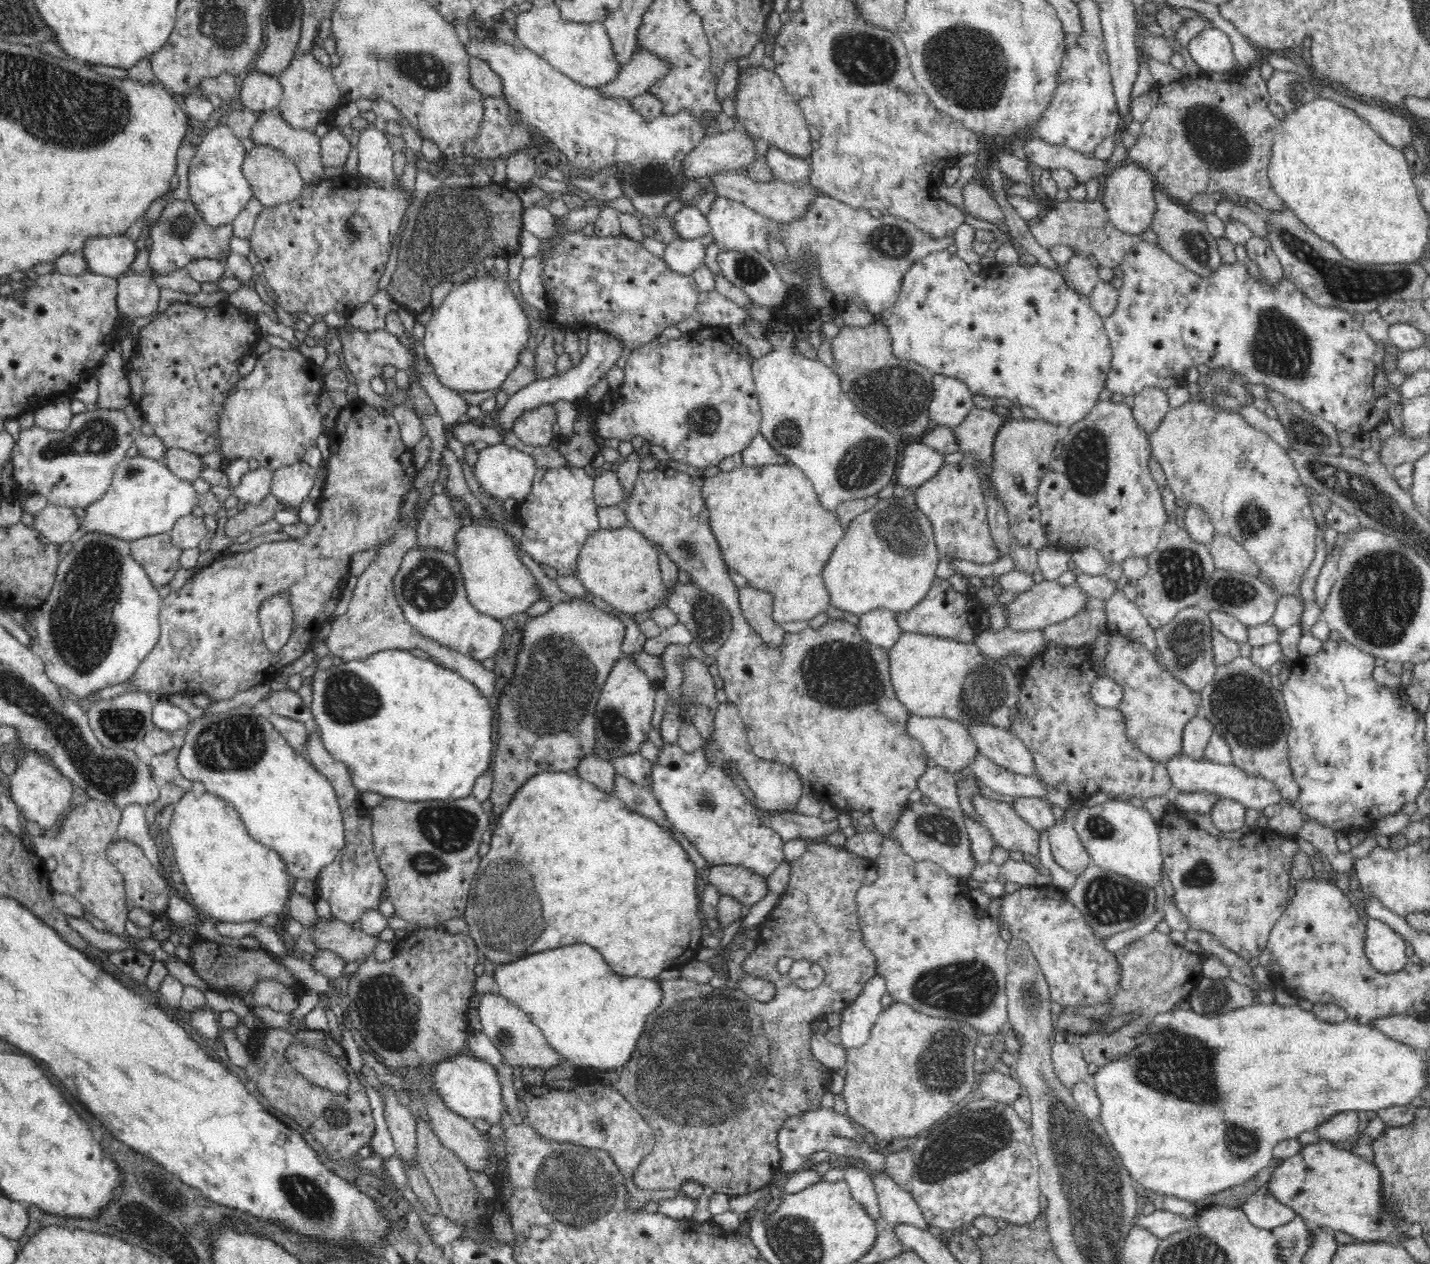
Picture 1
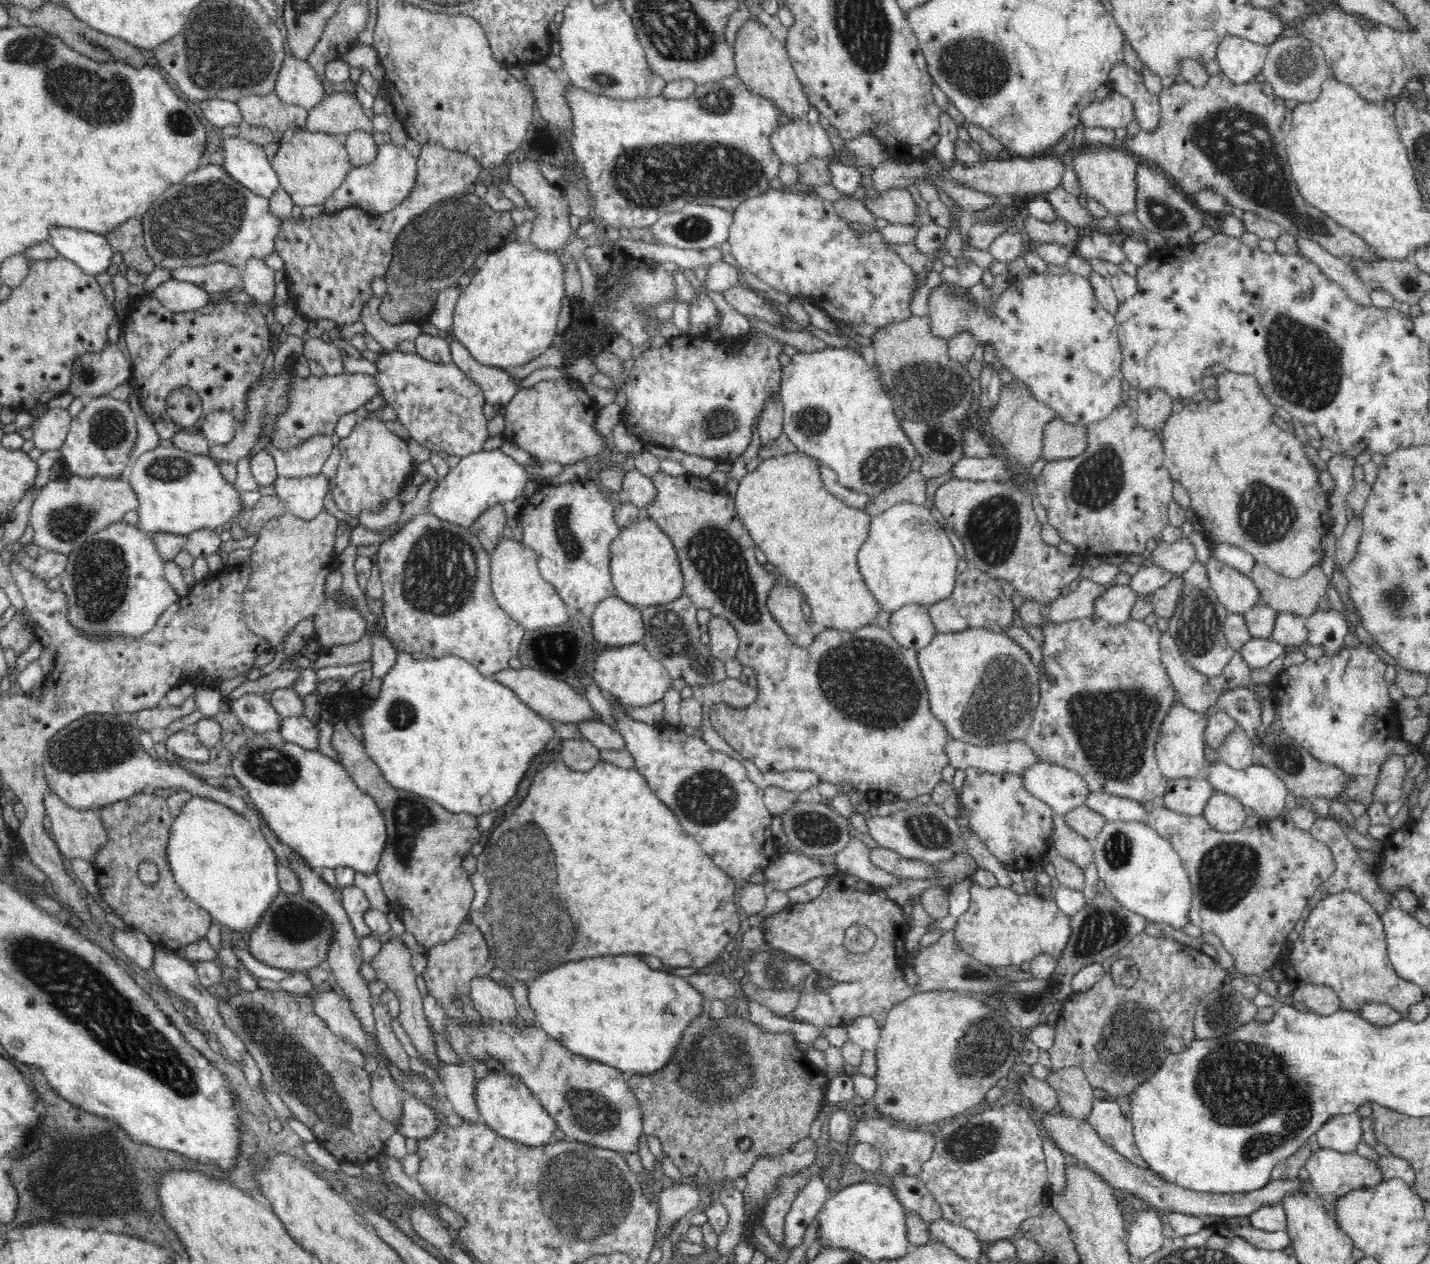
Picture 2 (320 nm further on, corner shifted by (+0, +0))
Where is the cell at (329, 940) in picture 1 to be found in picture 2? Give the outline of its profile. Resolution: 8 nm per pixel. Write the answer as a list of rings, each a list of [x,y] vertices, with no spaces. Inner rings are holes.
[[[279,892],[261,918],[260,924],[250,929],[246,942],[256,960],[290,972],[308,972],[326,963],[331,940],[335,939],[335,926],[316,902],[308,901],[302,895]]]

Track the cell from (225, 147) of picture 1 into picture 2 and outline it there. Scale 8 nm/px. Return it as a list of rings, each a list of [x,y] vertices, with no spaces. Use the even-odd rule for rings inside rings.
[[[241,136],[223,140],[224,171],[241,186],[263,197],[270,197],[278,187],[280,179],[264,149]]]

